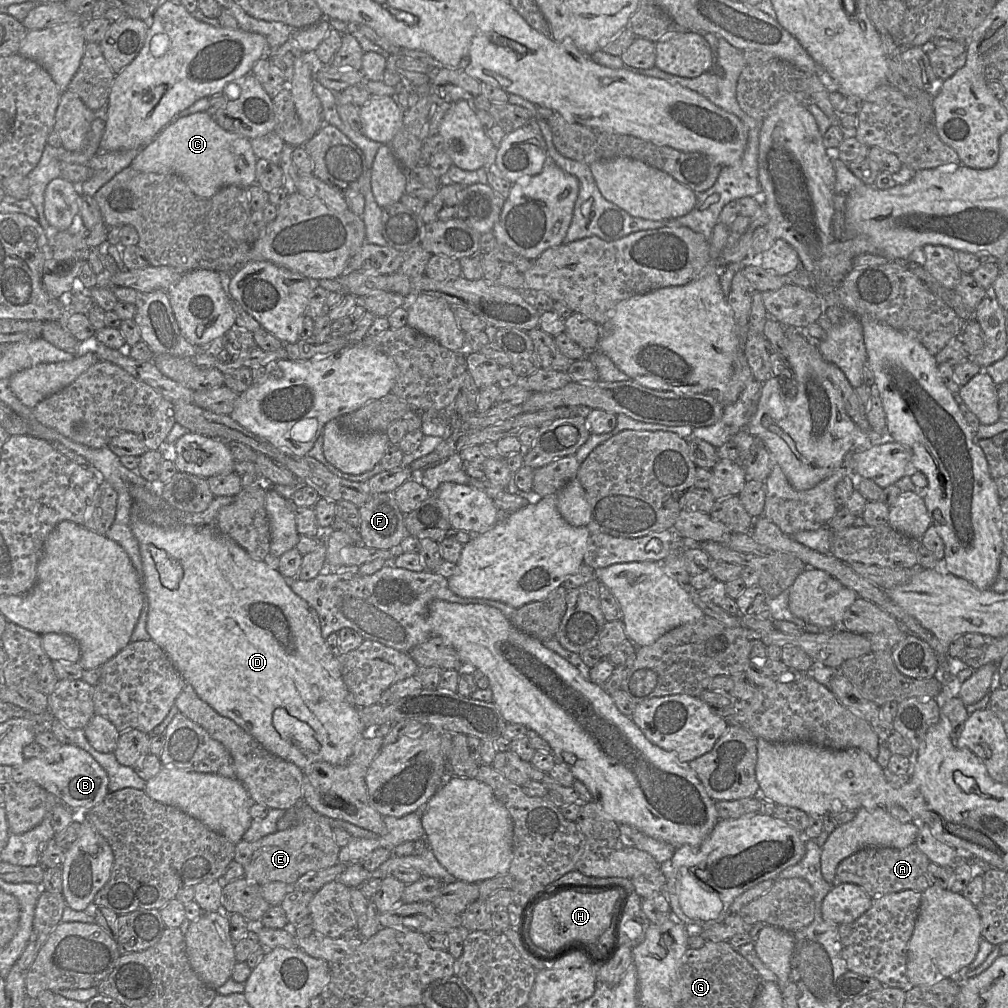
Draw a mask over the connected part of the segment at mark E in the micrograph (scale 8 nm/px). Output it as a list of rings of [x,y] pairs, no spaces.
[[[301,801],[293,807],[297,810],[297,821],[292,827],[278,830],[255,842],[248,842],[242,839],[239,843],[235,844],[233,861],[243,866],[245,879],[255,882],[260,886],[275,881],[292,885],[299,877],[308,872],[317,872],[339,863],[340,846],[335,842],[329,818],[313,810],[305,801]]]

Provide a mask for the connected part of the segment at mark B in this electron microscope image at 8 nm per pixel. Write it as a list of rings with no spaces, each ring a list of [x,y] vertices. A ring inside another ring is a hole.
[[[58,743],[46,748],[23,764],[12,766],[12,783],[33,781],[72,810],[89,810],[99,804],[109,793],[109,778],[102,766],[84,749],[69,743]]]

